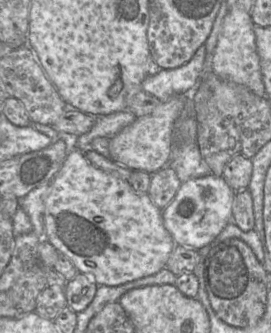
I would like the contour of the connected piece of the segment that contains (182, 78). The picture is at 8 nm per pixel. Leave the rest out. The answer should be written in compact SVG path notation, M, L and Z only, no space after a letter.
M202 45L186 64L174 69L160 69L155 75L146 76L141 83L141 90L157 97L161 102L174 95L194 93L205 55L206 49Z

